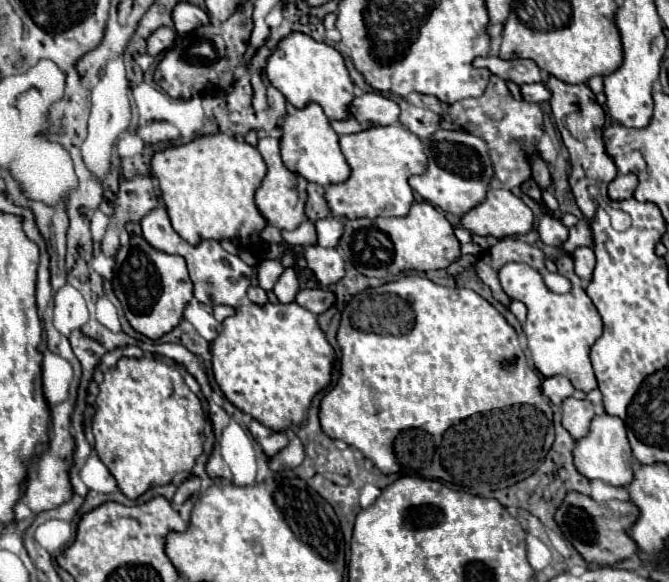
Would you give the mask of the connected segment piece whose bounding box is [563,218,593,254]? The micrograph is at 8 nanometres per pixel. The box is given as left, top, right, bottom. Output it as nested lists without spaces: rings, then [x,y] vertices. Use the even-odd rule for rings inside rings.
[[[583,218],[583,226],[577,224],[577,226],[573,226],[569,232],[571,232],[569,240],[563,244],[563,250],[565,250],[567,254],[571,254],[571,252],[573,252],[575,248],[579,248],[579,246],[589,246],[589,248],[593,248],[591,230],[589,230],[589,220],[587,220],[587,218]]]

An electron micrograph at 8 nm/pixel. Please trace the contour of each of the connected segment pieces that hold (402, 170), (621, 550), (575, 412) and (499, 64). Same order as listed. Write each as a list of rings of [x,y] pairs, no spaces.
[[[377,126],[369,128],[359,134],[345,134],[339,138],[341,152],[347,158],[351,166],[351,176],[343,184],[331,184],[325,188],[325,198],[329,202],[329,208],[335,216],[345,216],[349,220],[353,218],[377,218],[377,216],[407,216],[411,204],[413,204],[413,190],[409,186],[409,176],[427,172],[427,156],[423,150],[423,142],[419,136],[409,132],[405,126]]]
[[[569,492],[559,506],[555,520],[563,532],[563,536],[575,546],[575,550],[591,564],[599,566],[613,566],[625,558],[631,558],[637,552],[635,540],[627,534],[627,530],[637,522],[639,508],[633,502],[609,500],[609,502],[595,502],[589,496],[579,492]]]
[[[569,398],[563,404],[563,426],[575,440],[589,434],[589,422],[593,420],[593,416],[593,404],[589,400]]]
[[[485,56],[475,58],[473,66],[489,68],[495,76],[501,76],[503,80],[513,80],[515,84],[541,82],[541,70],[533,60],[503,60],[499,56]]]

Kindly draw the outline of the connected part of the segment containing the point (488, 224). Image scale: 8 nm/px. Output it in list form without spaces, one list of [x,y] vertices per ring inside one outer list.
[[[489,190],[487,200],[461,218],[463,226],[477,236],[523,236],[533,228],[531,208],[509,190]]]

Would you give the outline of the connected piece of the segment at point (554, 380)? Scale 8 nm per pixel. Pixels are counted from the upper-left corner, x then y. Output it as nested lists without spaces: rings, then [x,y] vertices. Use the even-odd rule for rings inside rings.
[[[551,376],[551,378],[545,378],[543,384],[543,394],[549,398],[549,402],[553,402],[555,406],[561,406],[561,402],[569,396],[573,396],[575,388],[573,384],[565,378],[565,376]]]

